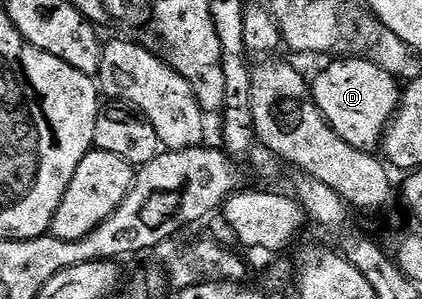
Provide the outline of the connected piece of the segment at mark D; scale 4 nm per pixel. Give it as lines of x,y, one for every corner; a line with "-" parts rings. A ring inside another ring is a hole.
352,58
349,62
329,61
332,63
316,79
311,79
310,89
313,104
320,109
330,128
334,128
346,144
372,152
381,145
388,123
396,115
402,90
397,79
377,66
375,61
365,58

